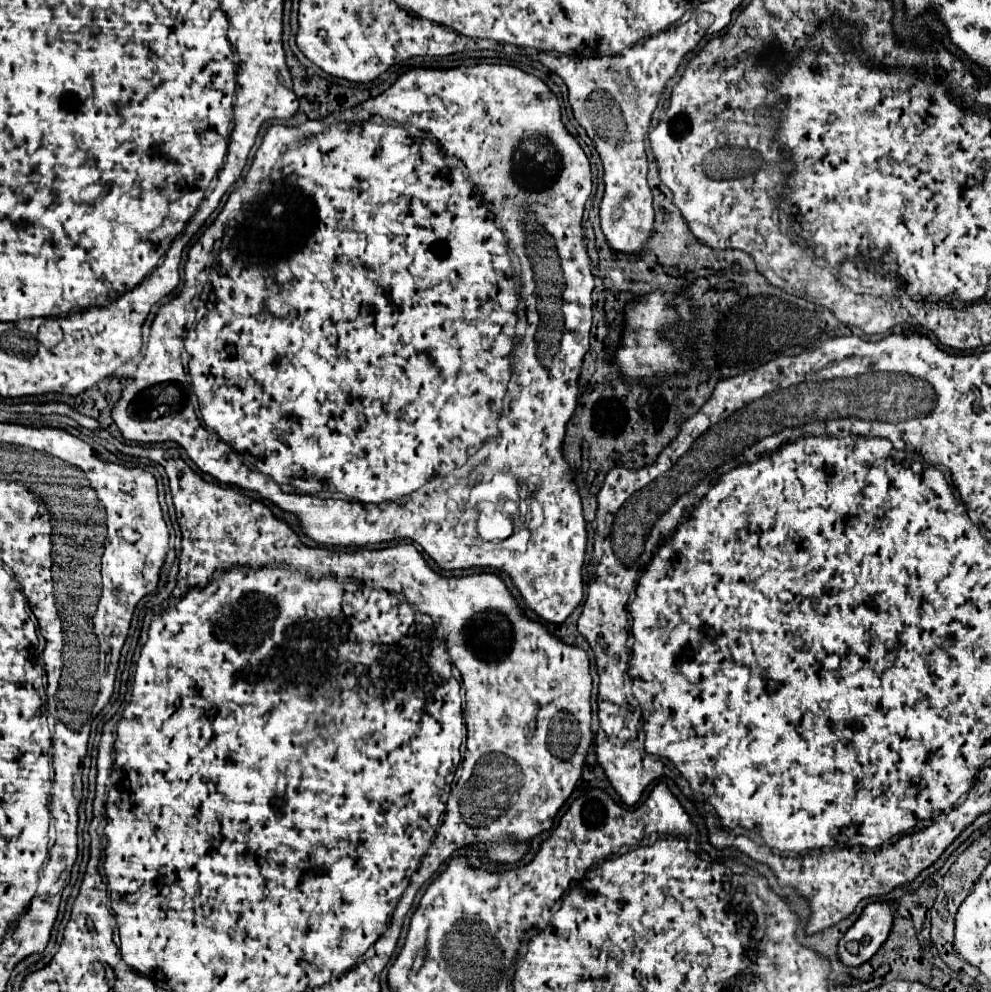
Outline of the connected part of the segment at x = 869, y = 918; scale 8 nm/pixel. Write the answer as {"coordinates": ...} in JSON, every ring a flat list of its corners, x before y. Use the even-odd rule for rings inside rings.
{"coordinates":[[870,903,858,921,844,933,838,943,838,959,846,967,858,967,866,963,886,941,892,927,894,905,888,903],[848,943,858,943,858,953,848,951]]}

